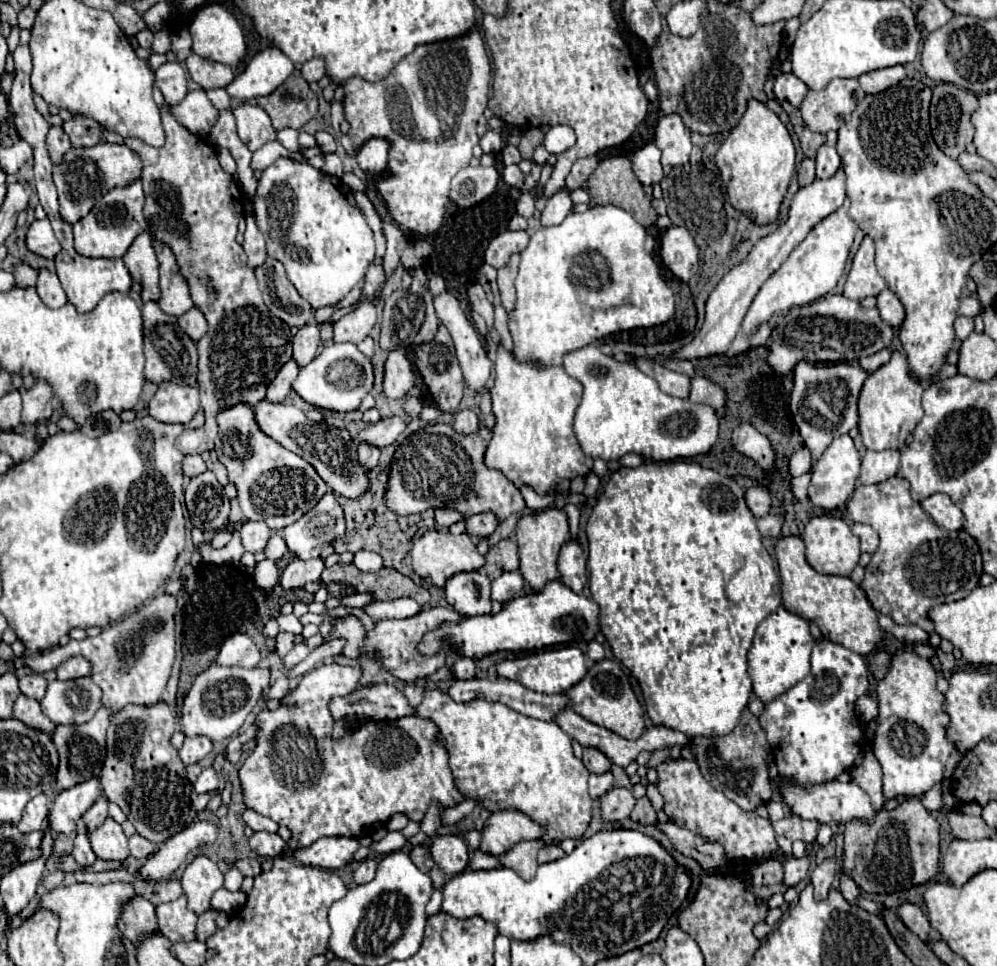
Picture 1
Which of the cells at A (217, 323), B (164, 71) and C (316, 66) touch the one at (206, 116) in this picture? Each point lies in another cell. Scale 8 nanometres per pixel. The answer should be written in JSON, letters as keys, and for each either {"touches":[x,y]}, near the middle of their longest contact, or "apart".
{"A":{"touches":[184,126]},"B":{"touches":[181,100]},"C":"apart"}

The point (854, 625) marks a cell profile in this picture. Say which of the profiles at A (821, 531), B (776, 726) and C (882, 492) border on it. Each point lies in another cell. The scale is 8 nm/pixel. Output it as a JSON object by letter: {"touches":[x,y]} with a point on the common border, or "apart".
{"A":{"touches":[812,566]},"B":{"touches":[844,647]},"C":{"touches":[868,599]}}

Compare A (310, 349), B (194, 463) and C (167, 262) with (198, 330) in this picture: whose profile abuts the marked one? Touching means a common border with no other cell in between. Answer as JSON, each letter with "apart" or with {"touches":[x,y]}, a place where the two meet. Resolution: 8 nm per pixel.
{"A":"apart","B":"apart","C":{"touches":[185,312]}}

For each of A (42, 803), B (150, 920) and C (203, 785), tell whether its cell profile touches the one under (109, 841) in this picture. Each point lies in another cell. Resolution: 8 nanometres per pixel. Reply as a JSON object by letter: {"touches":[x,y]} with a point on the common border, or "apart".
{"A":"apart","B":"apart","C":"apart"}

